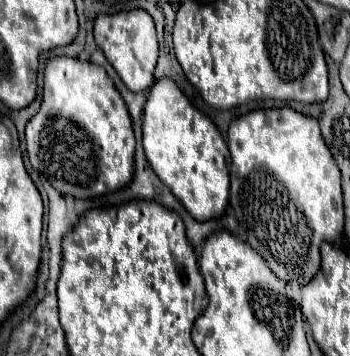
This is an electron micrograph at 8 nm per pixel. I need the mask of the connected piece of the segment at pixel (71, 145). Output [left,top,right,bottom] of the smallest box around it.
[25,56,135,198]

